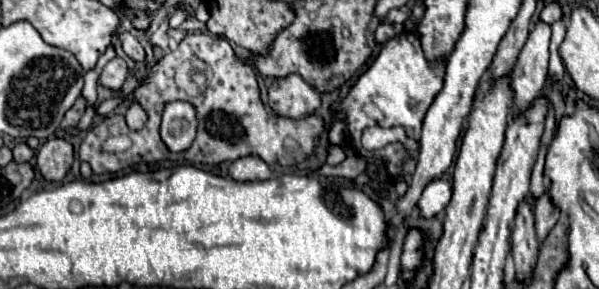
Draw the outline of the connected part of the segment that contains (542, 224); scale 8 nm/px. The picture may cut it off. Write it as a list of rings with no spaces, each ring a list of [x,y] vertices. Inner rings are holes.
[[[548,191],[542,197],[538,197],[538,201],[534,203],[534,215],[536,215],[536,235],[538,241],[542,241],[560,219],[560,209],[552,203]]]

